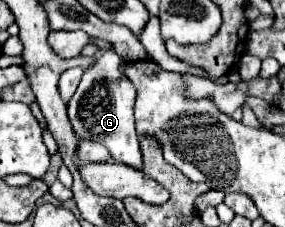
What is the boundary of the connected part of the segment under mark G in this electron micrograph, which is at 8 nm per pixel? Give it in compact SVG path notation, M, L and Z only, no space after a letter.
M107 50L95 56L95 64L85 70L79 88L75 90L67 104L67 116L79 138L99 142L107 146L113 160L133 168L141 168L143 162L133 120L135 86L119 72L119 64L125 64L125 60L119 58L115 50Z

